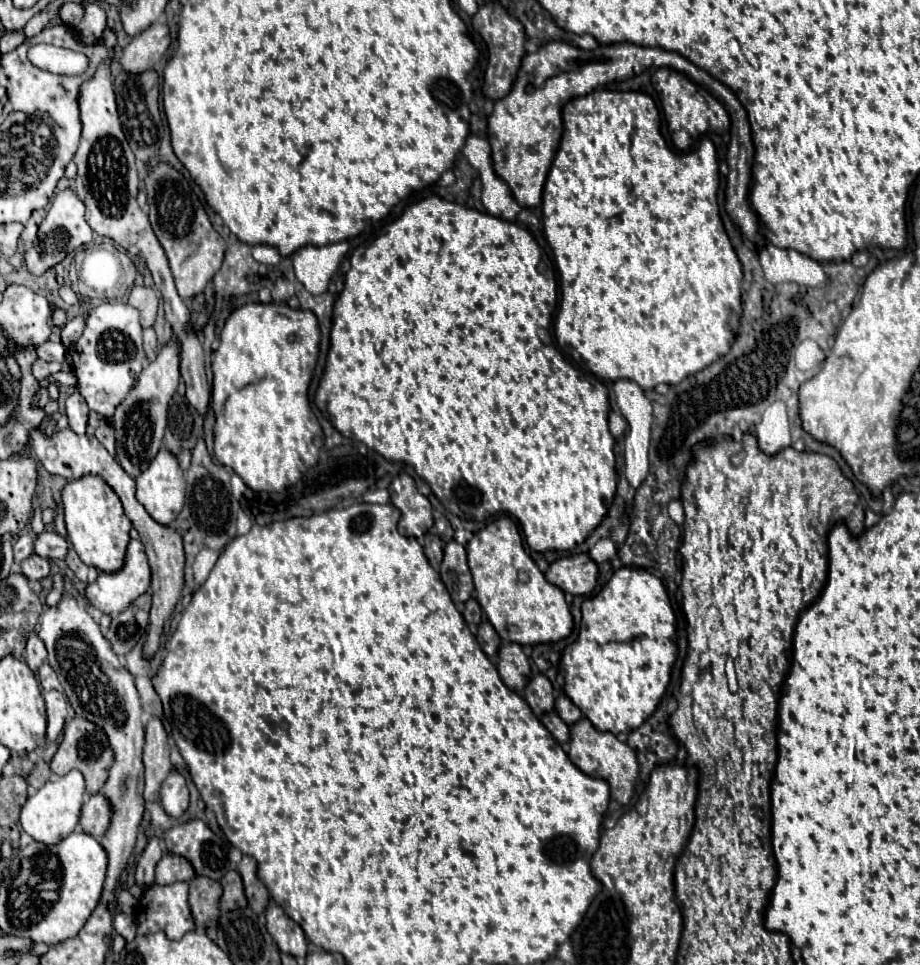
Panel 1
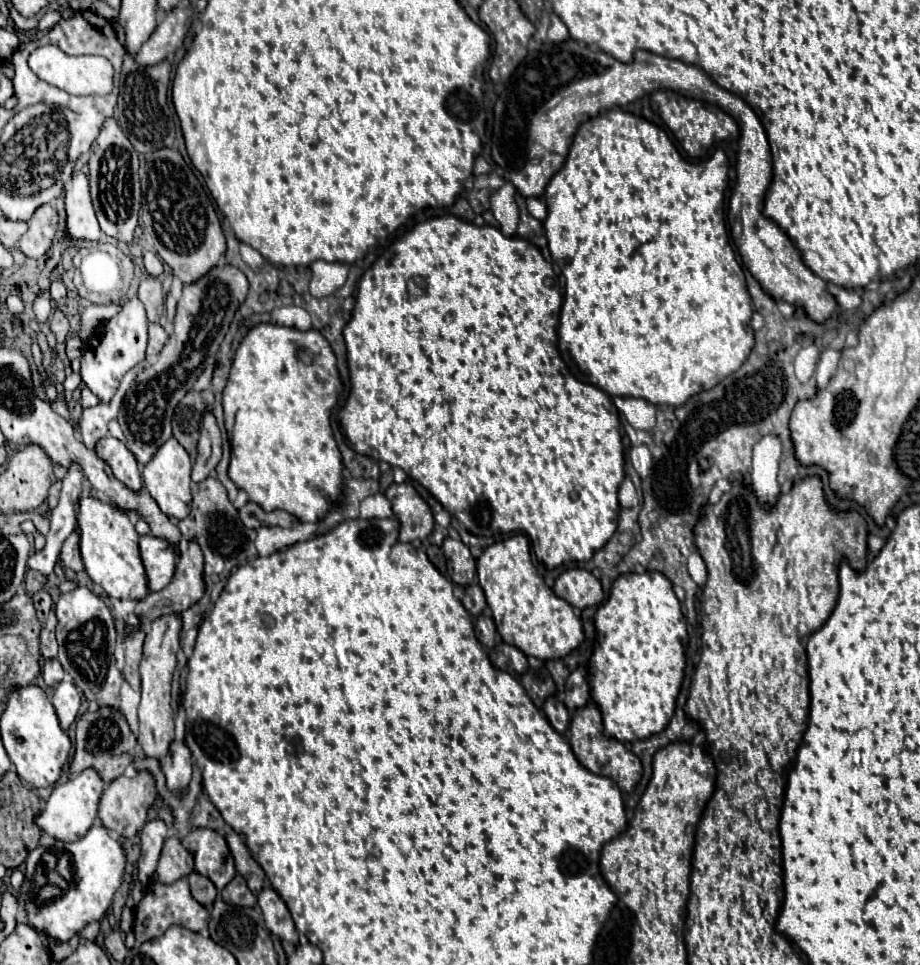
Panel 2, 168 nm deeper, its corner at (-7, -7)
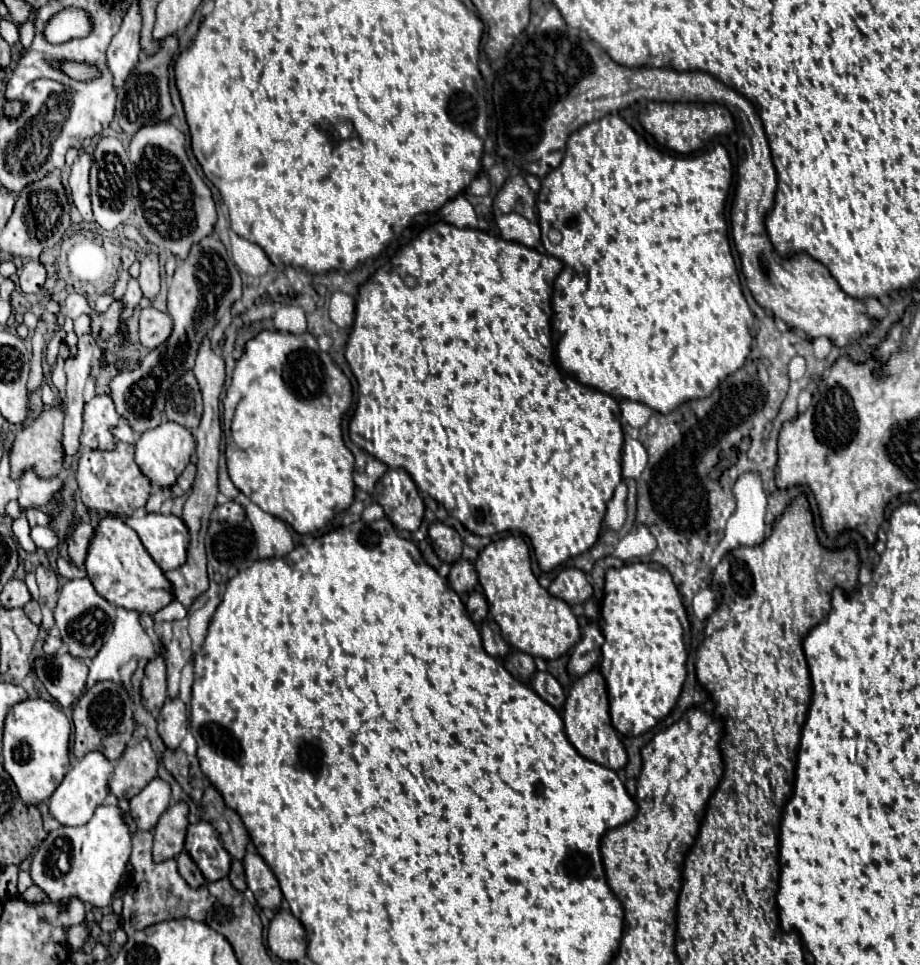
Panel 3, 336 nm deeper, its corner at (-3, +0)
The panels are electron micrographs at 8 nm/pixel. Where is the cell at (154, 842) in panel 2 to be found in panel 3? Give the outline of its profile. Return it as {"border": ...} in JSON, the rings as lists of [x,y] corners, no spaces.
{"border":[[[152,779],[140,795],[130,799],[130,813],[140,831],[156,827],[160,815],[170,807],[170,785],[162,779]]]}

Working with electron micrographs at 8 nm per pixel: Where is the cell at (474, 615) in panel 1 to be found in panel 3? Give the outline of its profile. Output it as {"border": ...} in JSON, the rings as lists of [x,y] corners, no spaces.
{"border":[[[460,559],[458,563],[452,565],[450,569],[450,575],[448,575],[448,581],[452,585],[452,589],[458,593],[458,595],[464,595],[464,593],[472,593],[478,585],[478,575],[474,571],[474,565],[470,561],[464,561]]]}

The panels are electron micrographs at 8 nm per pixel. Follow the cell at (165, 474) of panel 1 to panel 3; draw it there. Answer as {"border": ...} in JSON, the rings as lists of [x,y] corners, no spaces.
{"border":[[[166,421],[158,425],[154,431],[146,431],[146,435],[140,435],[136,443],[136,465],[150,479],[152,485],[156,485],[158,489],[170,489],[174,487],[184,467],[190,463],[190,455],[194,449],[196,449],[196,443],[192,433],[178,423]]]}

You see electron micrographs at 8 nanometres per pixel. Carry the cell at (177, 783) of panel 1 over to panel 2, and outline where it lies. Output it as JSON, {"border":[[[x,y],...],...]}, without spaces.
{"border":[[[172,740],[168,754],[166,758],[160,760],[160,764],[170,790],[176,794],[184,792],[192,778],[192,760],[190,760],[188,746],[184,742]]]}

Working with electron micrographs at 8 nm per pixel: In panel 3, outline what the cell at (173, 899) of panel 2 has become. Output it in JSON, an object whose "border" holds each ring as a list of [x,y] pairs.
{"border":[[[136,831],[132,839],[132,855],[130,863],[134,865],[132,881],[124,889],[124,911],[122,911],[122,927],[126,929],[128,935],[134,931],[146,929],[154,923],[168,921],[168,919],[194,919],[194,921],[204,921],[208,909],[214,905],[214,897],[208,893],[206,885],[192,889],[188,883],[180,877],[176,861],[170,859],[166,863],[154,863],[152,861],[152,833],[148,831]]]}

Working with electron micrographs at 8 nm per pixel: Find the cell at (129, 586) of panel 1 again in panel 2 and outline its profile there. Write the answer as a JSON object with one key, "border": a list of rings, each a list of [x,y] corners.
{"border":[[[146,534],[140,536],[140,554],[142,562],[146,564],[146,574],[148,574],[148,586],[150,592],[162,590],[174,576],[176,570],[176,548],[170,546],[164,538]]]}

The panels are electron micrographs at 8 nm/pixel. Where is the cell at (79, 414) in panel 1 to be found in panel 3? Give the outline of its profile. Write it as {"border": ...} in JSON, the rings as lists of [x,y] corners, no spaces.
{"border":[[[96,395],[84,405],[84,427],[82,427],[82,447],[88,449],[110,449],[114,447],[114,437],[110,427],[118,425],[120,417],[114,411],[110,395]]]}

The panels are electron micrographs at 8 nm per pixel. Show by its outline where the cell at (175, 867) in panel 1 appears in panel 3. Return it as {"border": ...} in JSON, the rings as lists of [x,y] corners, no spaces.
{"border":[[[170,805],[154,827],[154,861],[162,863],[176,859],[184,851],[184,837],[188,827],[188,805]]]}

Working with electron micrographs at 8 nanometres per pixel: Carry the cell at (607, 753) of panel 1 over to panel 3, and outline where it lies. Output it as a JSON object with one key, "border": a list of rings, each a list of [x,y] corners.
{"border":[[[592,669],[584,677],[574,681],[574,685],[566,697],[566,703],[564,703],[562,719],[564,719],[564,729],[566,729],[570,743],[576,747],[576,751],[582,757],[586,757],[588,761],[594,761],[602,767],[614,769],[614,771],[628,765],[628,753],[610,723],[606,685],[604,685],[604,679],[598,669]]]}

